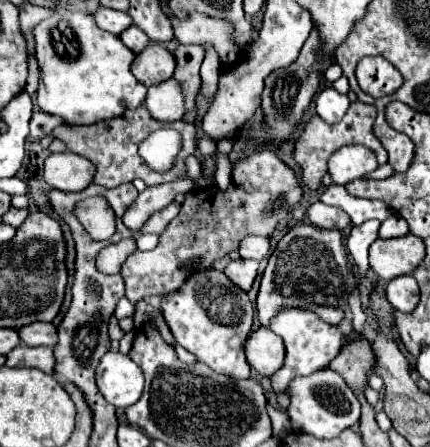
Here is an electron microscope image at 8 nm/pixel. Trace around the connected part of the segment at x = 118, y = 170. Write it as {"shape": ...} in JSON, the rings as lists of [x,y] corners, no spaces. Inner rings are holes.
{"shape":[[[141,105],[139,109],[125,113],[123,117],[117,119],[109,119],[109,121],[97,121],[93,125],[81,125],[81,127],[57,127],[55,129],[55,137],[65,141],[69,151],[89,159],[95,167],[97,167],[97,175],[95,175],[95,183],[101,187],[119,187],[121,183],[131,183],[135,177],[143,179],[145,185],[159,185],[159,183],[171,182],[177,177],[185,177],[187,175],[185,159],[187,155],[195,153],[197,147],[197,137],[195,137],[195,125],[193,123],[185,123],[185,121],[173,121],[173,123],[159,123],[155,121],[149,111],[145,109],[145,105]],[[157,129],[175,129],[181,133],[183,139],[183,149],[176,157],[175,165],[165,173],[156,173],[153,169],[149,169],[145,165],[145,161],[139,157],[139,145]]]}

